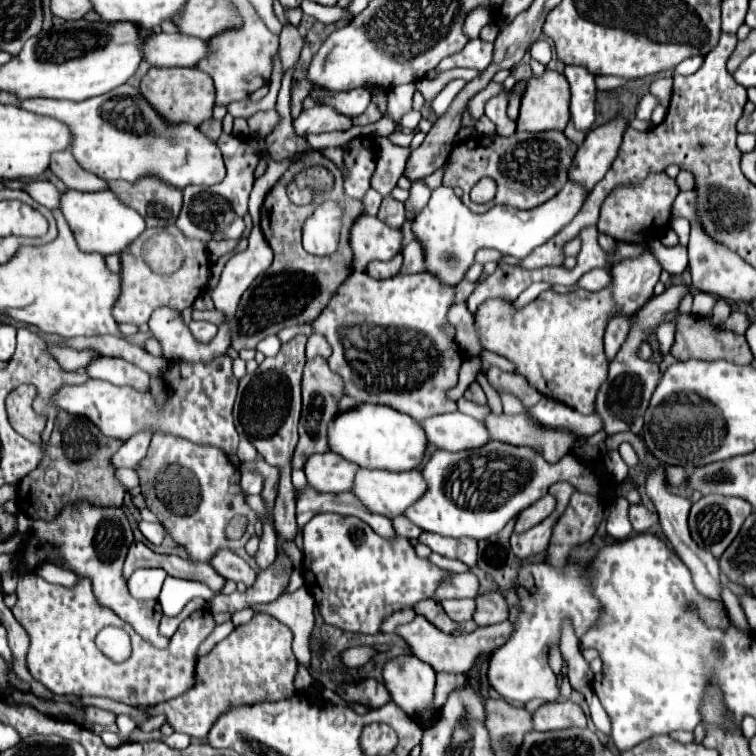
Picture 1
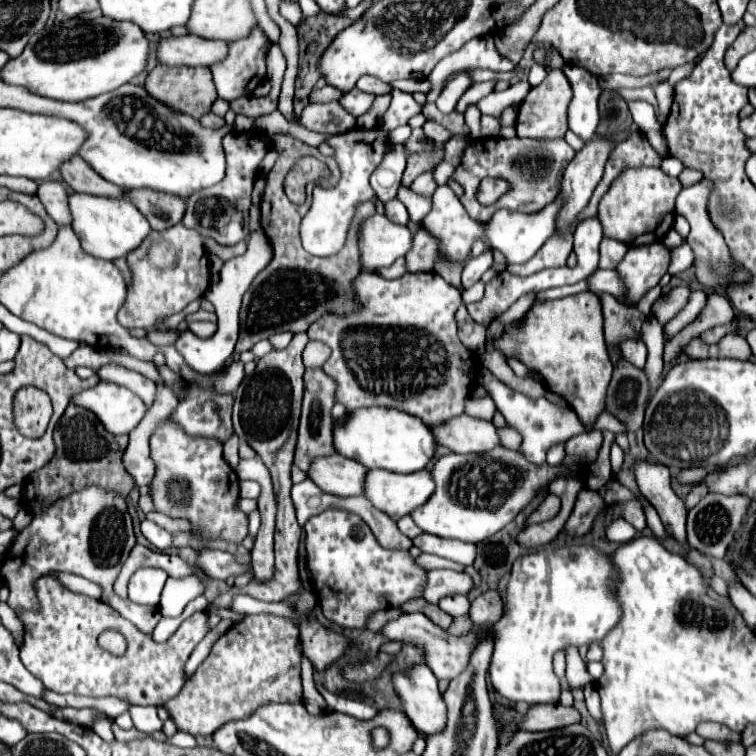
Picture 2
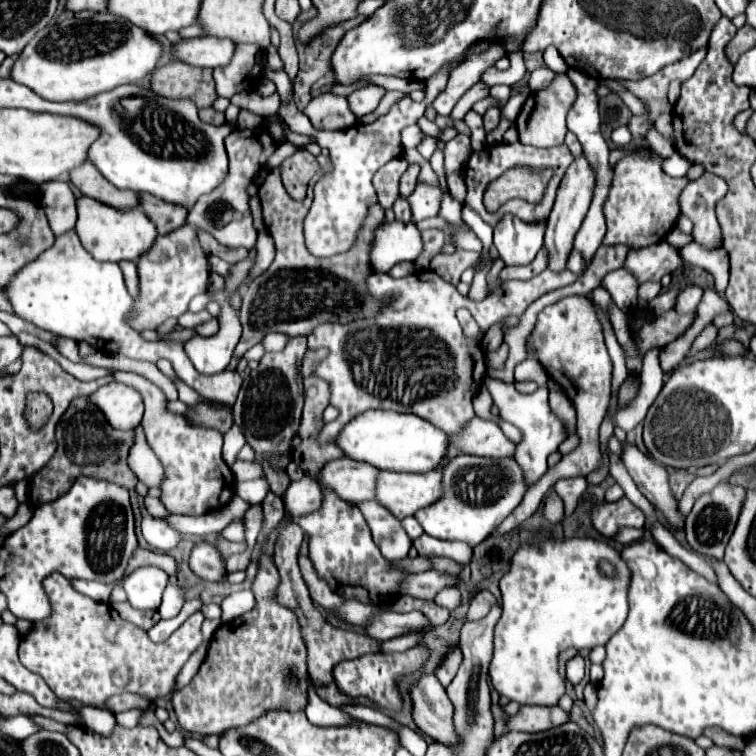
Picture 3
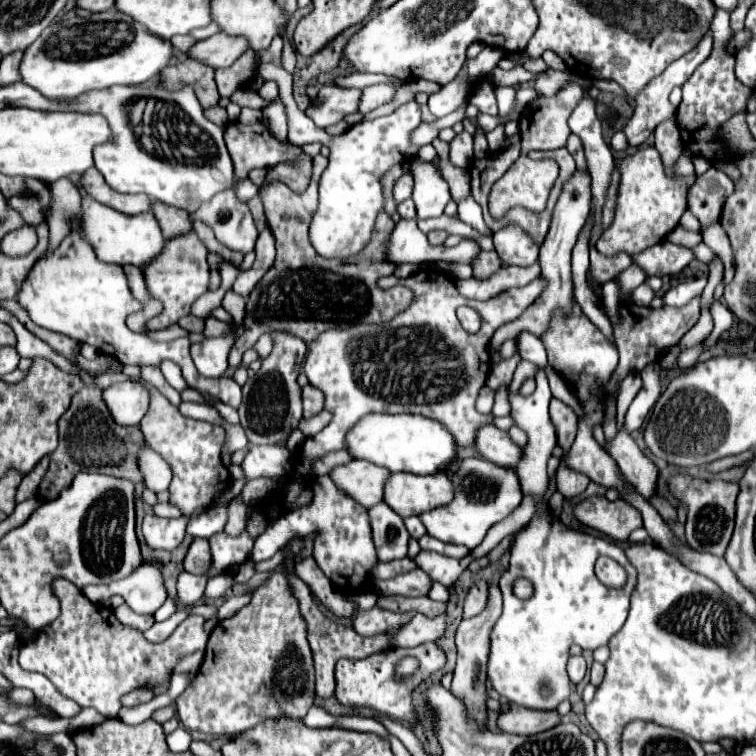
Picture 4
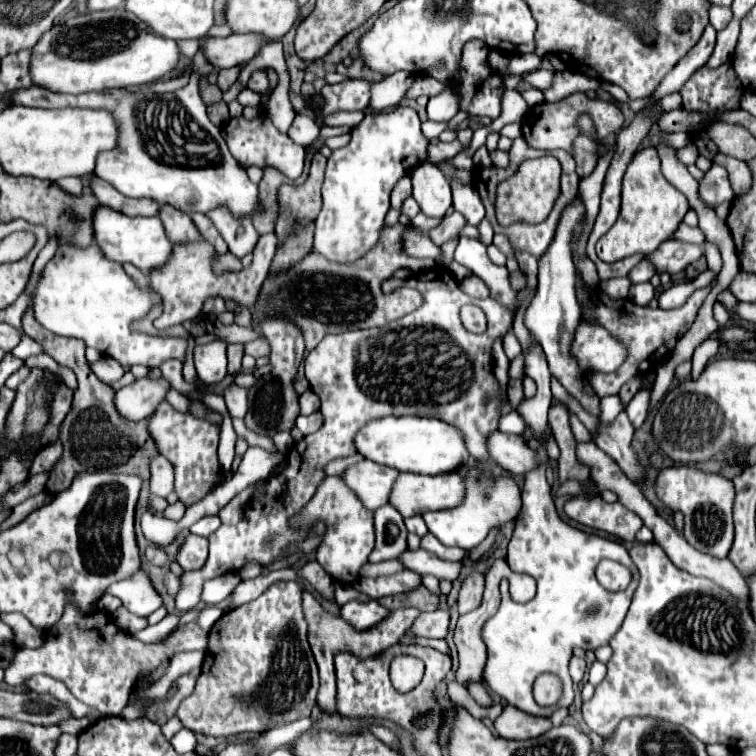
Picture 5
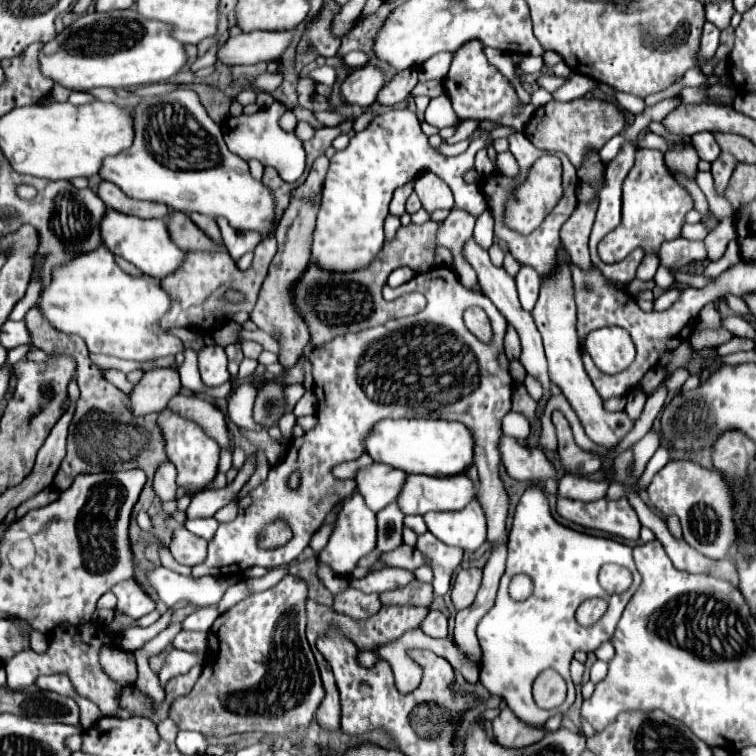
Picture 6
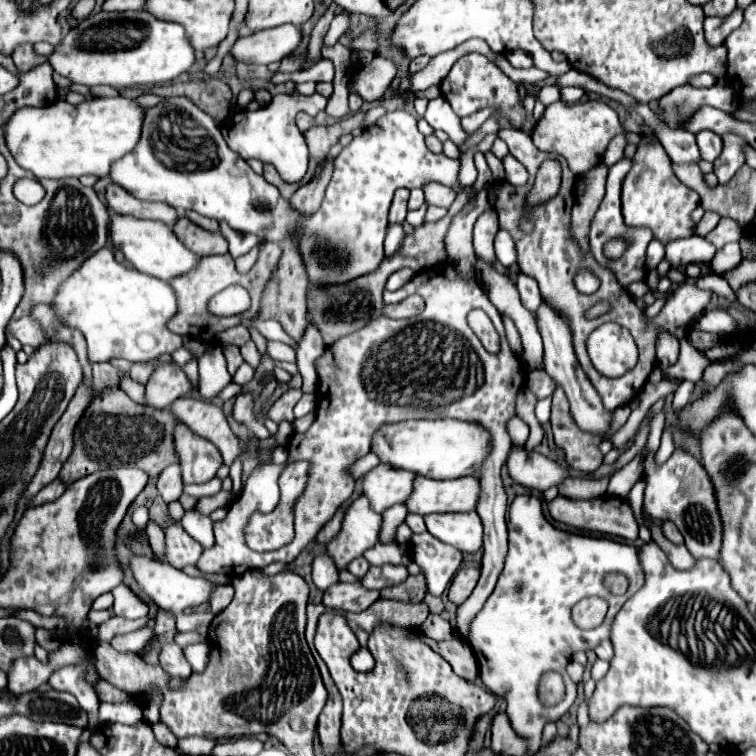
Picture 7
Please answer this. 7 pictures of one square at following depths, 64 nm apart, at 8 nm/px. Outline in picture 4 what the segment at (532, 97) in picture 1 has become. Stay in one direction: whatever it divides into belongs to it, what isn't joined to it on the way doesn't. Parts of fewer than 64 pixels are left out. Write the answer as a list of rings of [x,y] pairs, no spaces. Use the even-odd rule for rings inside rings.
[[[570,84],[568,88],[564,88],[564,92],[560,92],[560,96],[554,98],[546,98],[540,96],[534,102],[530,102],[526,106],[526,110],[522,112],[518,124],[520,124],[520,138],[522,138],[522,150],[530,152],[530,150],[554,150],[554,148],[564,148],[570,136],[570,128],[568,128],[568,118],[574,112],[576,104],[584,98],[584,92],[578,84]]]

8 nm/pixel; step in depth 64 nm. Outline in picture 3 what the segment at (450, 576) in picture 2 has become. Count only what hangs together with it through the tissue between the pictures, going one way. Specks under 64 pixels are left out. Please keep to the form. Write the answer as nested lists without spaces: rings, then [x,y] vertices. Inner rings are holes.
[[[426,570],[420,574],[412,574],[406,576],[400,584],[400,592],[404,596],[414,596],[414,598],[424,598],[424,600],[432,600],[434,594],[444,588],[444,586],[454,586],[458,584],[458,578],[452,580],[452,576],[436,576],[436,572]]]

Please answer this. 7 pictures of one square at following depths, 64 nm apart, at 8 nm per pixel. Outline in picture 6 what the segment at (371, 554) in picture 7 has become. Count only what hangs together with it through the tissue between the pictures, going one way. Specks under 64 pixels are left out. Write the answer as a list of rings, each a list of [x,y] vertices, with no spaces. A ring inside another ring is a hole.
[[[406,544],[398,546],[396,550],[380,554],[378,560],[384,562],[386,566],[398,566],[398,568],[406,568],[406,570],[416,570],[418,566],[424,566],[424,556],[420,556],[420,552],[416,552],[416,548],[410,548]]]

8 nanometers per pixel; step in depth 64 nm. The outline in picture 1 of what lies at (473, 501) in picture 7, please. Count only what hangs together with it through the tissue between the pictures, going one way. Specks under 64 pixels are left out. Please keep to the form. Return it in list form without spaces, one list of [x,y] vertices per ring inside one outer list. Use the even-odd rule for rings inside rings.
[[[360,468],[360,472],[356,474],[356,496],[362,500],[362,504],[366,508],[370,508],[370,512],[388,516],[388,518],[396,518],[400,514],[404,514],[404,510],[408,506],[412,506],[414,502],[418,502],[424,494],[426,494],[428,486],[426,480],[422,476],[420,470],[414,472],[388,472],[388,470],[366,470]]]

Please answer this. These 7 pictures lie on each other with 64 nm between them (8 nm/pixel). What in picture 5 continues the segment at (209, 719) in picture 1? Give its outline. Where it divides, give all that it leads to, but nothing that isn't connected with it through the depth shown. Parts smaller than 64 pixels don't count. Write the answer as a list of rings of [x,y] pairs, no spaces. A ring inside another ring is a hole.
[[[298,580],[276,582],[262,596],[226,612],[214,624],[210,630],[210,650],[206,652],[196,688],[176,710],[184,728],[206,736],[232,736],[242,732],[260,734],[310,716],[318,696],[318,668],[306,640],[302,592],[304,588]]]

